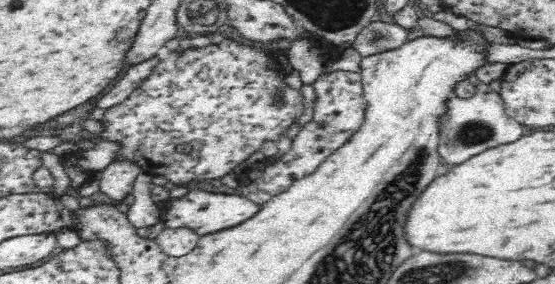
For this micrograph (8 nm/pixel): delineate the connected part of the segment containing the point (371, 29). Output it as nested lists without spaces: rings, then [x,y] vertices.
[[[375,21],[359,32],[352,48],[357,50],[362,57],[373,56],[379,52],[395,50],[403,46],[405,42],[415,40],[419,36],[417,32],[405,31],[402,26],[395,22]]]

